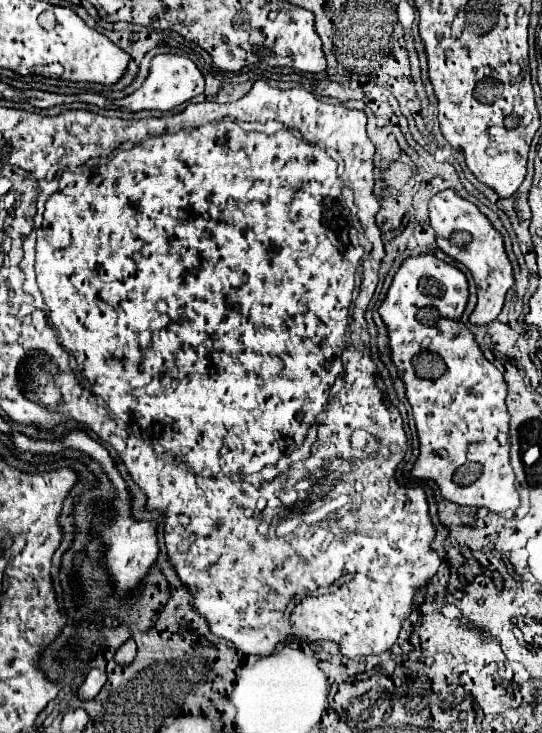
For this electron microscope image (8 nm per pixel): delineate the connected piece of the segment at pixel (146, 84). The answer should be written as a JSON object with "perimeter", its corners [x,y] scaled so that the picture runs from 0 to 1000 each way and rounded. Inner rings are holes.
{"perimeter":[[[295,74],[295,76],[280,79],[277,98],[273,98],[269,109],[262,112],[262,117],[251,126],[236,128],[232,134],[210,136],[207,145],[225,147],[225,150],[240,150],[240,153],[284,150],[284,147],[288,150],[317,150],[373,126],[376,126],[376,106],[351,79],[325,76],[325,74]]]}

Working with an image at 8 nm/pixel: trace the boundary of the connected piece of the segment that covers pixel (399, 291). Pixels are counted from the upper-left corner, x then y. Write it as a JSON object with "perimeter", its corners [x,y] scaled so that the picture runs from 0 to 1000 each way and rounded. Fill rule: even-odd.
{"perimeter":[[[782,347],[760,349],[738,363],[701,417],[701,431],[716,445],[723,491],[749,524],[749,540],[775,595],[775,622],[760,649],[804,655],[815,677],[838,688],[897,690],[926,701],[952,696],[959,688],[941,633],[941,606],[919,603],[919,592],[937,589],[941,576],[934,559],[937,527],[926,508],[889,486],[871,453],[852,442],[849,434],[860,415],[863,382],[856,371],[797,347]],[[823,619],[849,630],[819,628]],[[860,630],[886,630],[893,644],[875,659],[849,663],[834,655],[834,647]]]}

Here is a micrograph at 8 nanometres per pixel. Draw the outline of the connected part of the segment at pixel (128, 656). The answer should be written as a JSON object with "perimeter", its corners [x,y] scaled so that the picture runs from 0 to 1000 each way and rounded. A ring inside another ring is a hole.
{"perimeter":[[[245,870],[227,879],[212,892],[212,902],[223,909],[232,909],[244,903],[251,894],[253,881]]]}

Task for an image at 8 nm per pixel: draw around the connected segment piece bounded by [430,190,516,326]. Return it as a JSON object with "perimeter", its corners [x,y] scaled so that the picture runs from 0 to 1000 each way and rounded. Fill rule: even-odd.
{"perimeter":[[[838,259],[804,265],[793,276],[793,306],[804,317],[808,336],[838,355],[852,357],[875,377],[882,390],[882,415],[867,428],[867,439],[893,445],[904,442],[926,423],[934,398],[948,390],[948,368],[930,341],[926,319],[882,286],[878,278],[849,270]]]}

